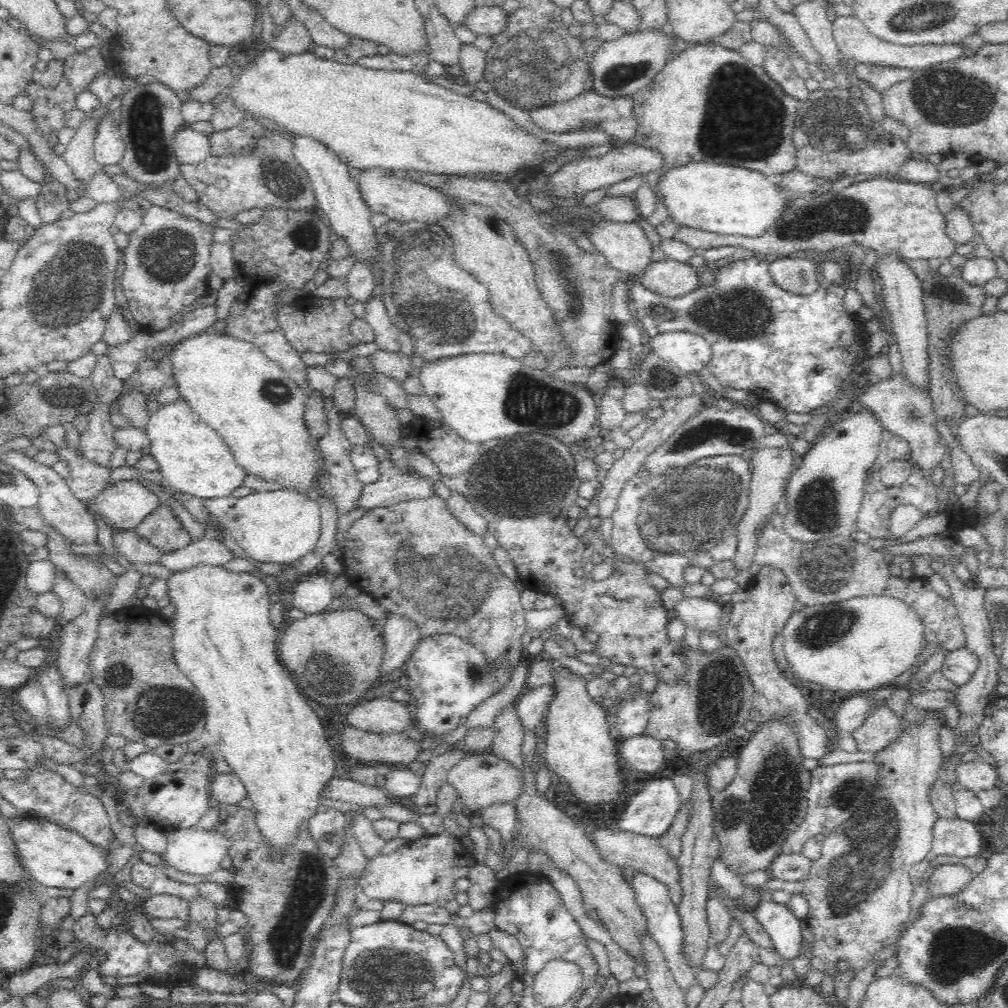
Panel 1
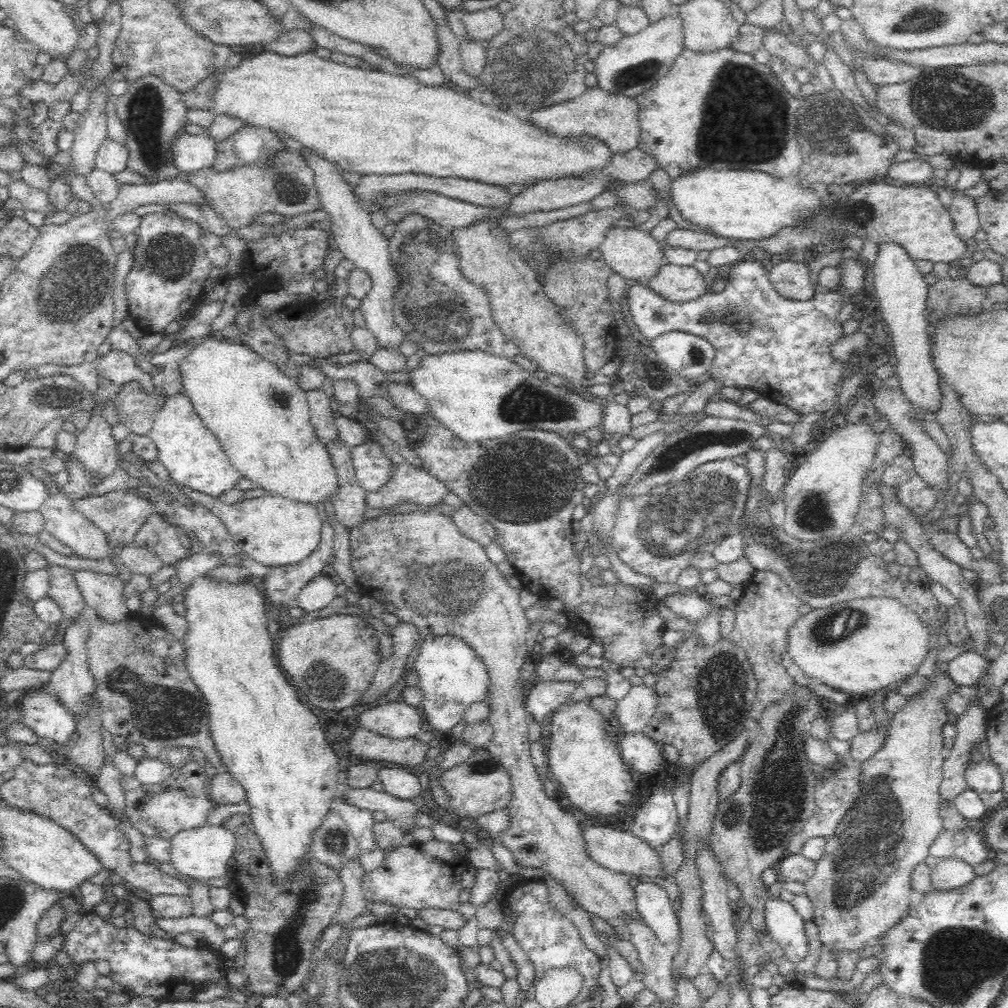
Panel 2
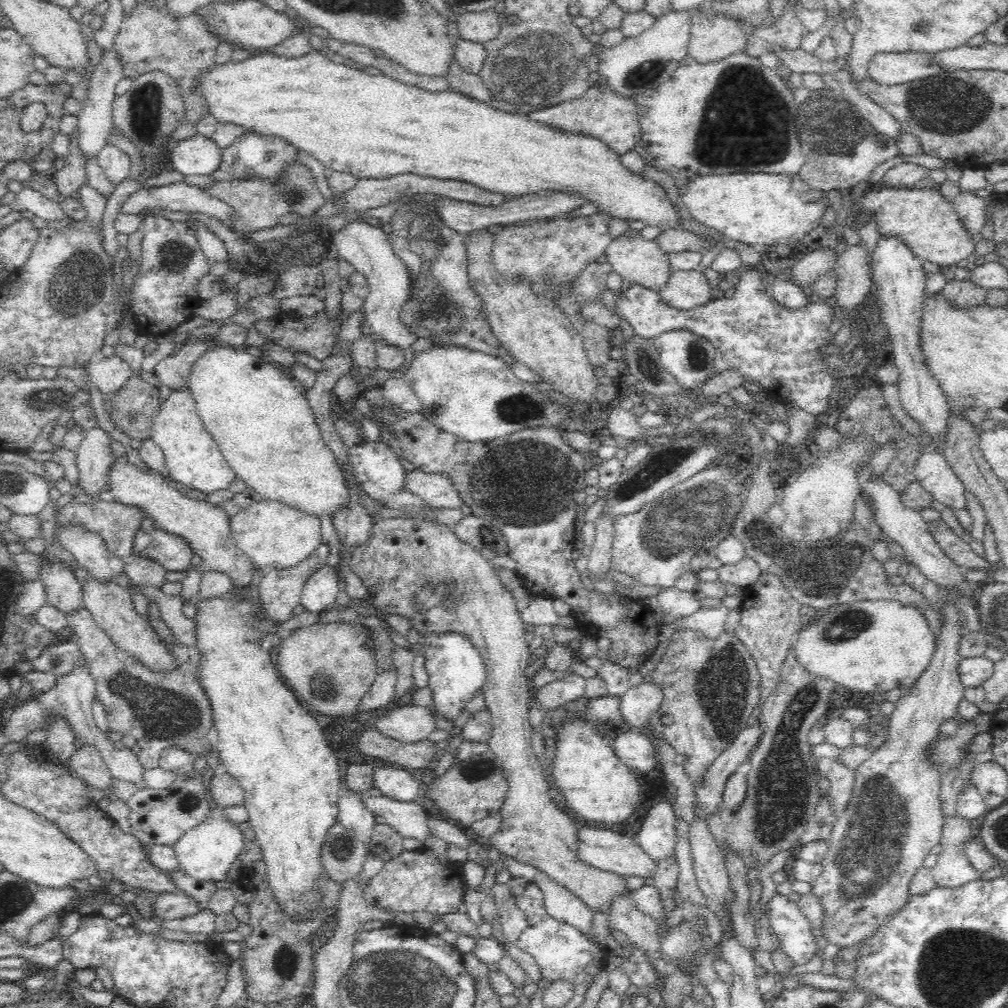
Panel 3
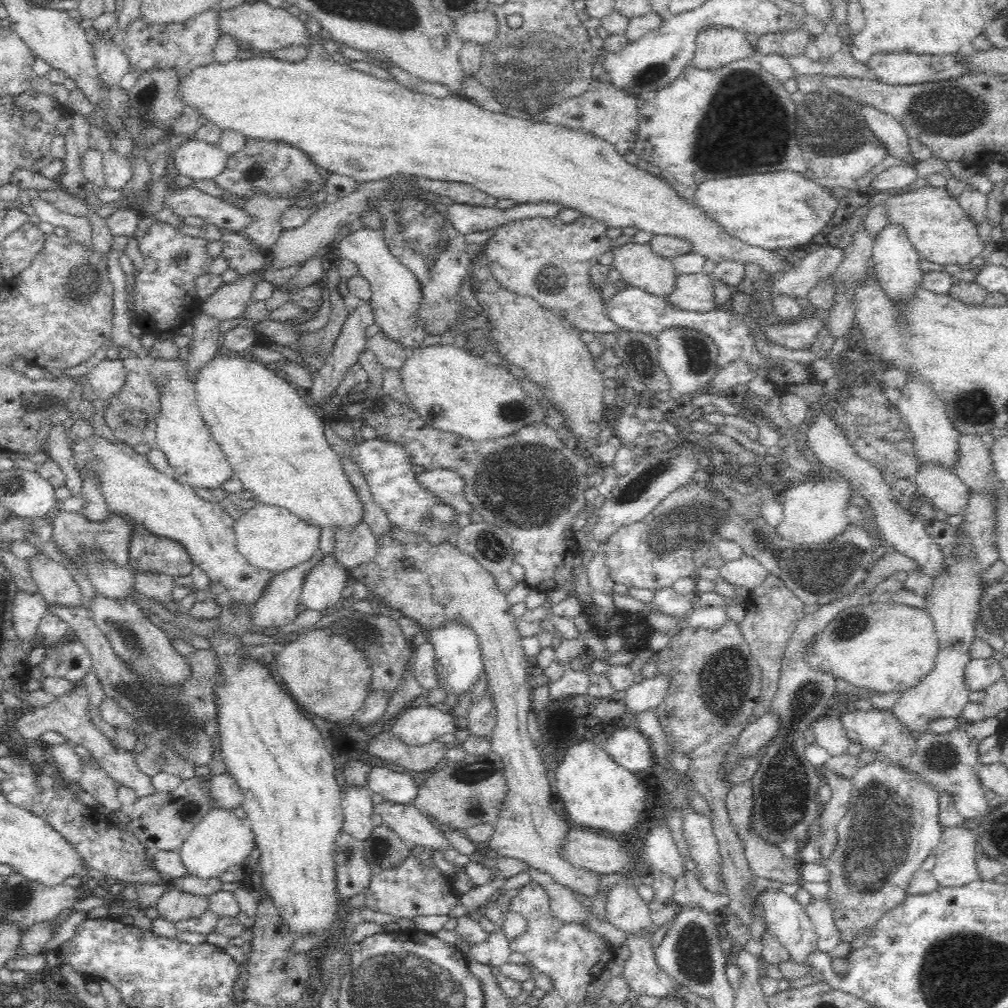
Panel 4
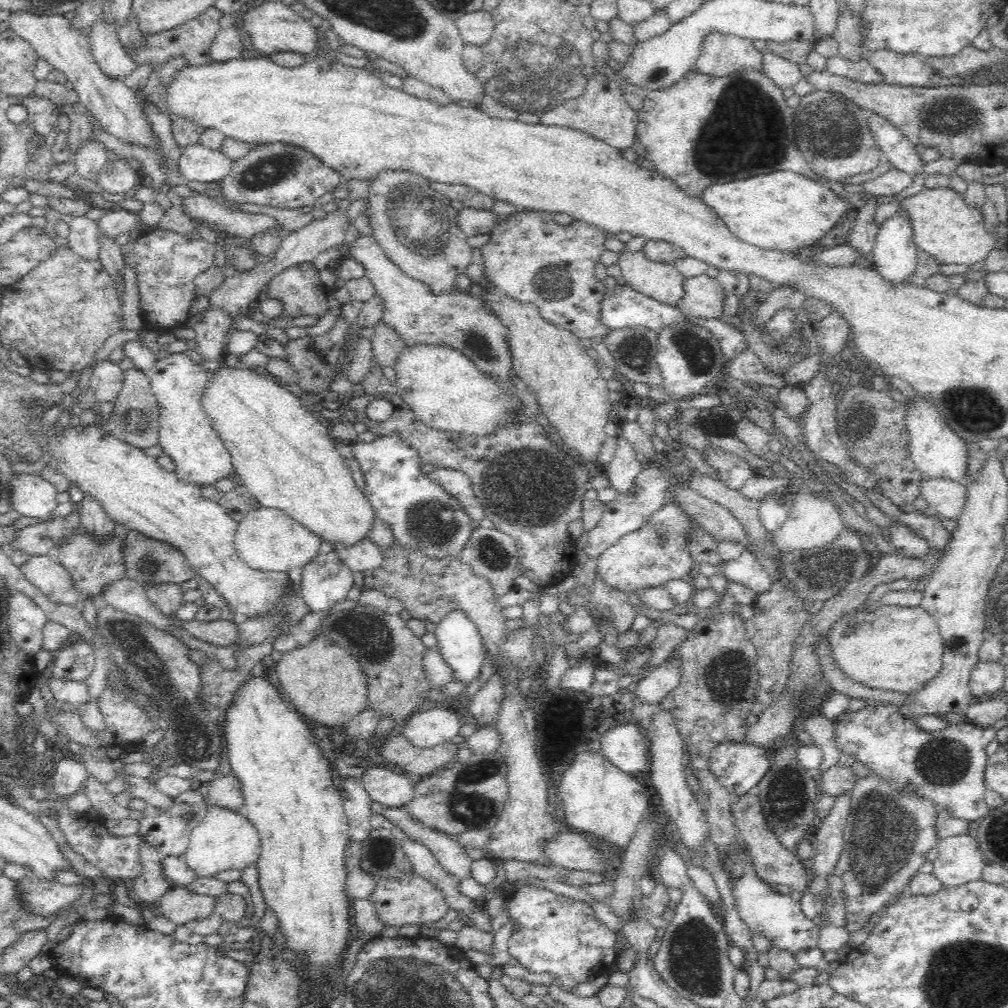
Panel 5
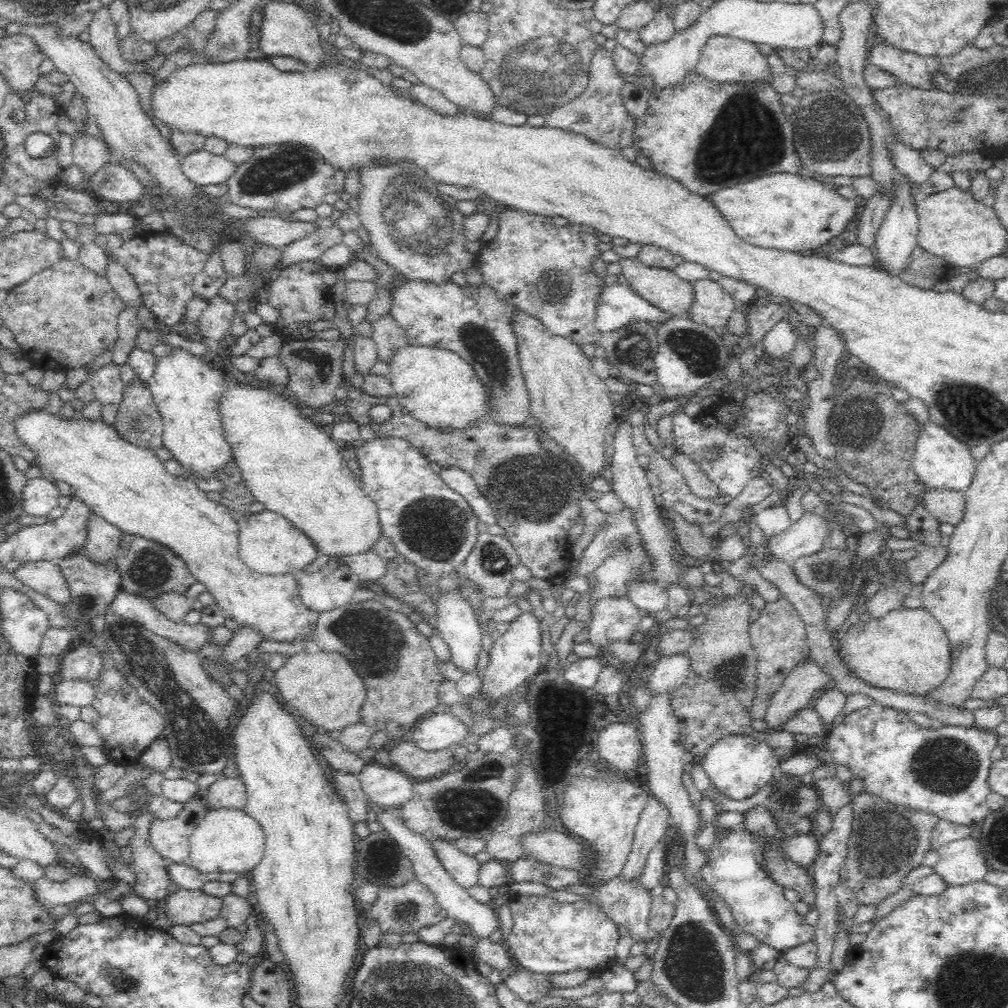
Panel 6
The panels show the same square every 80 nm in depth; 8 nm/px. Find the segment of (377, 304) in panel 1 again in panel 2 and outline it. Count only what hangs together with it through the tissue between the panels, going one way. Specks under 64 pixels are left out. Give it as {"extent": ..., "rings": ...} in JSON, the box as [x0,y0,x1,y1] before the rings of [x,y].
{"extent":[300,147,408,350],"rings":[[[306,147],[300,150],[300,156],[306,166],[313,172],[313,185],[318,195],[320,206],[330,222],[327,227],[331,233],[333,245],[342,249],[344,258],[350,260],[356,268],[366,270],[372,280],[372,288],[361,300],[361,312],[364,315],[365,327],[376,337],[377,345],[388,350],[396,350],[408,338],[403,330],[395,323],[392,314],[392,297],[399,282],[396,268],[389,254],[389,240],[380,229],[372,224],[370,212],[358,199],[354,186],[344,180],[345,169],[340,168],[334,161],[328,160],[316,149]]]}

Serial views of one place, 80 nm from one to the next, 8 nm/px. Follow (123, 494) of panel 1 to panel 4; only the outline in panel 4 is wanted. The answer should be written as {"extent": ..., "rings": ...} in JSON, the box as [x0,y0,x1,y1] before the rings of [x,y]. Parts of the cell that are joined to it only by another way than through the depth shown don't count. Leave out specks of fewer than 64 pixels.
{"extent":[52,510,135,567],"rings":[[[55,510],[52,514],[53,541],[66,558],[70,558],[74,564],[79,564],[79,552],[86,548],[99,548],[108,555],[108,559],[114,565],[120,567],[129,566],[129,551],[135,528],[134,521],[124,514],[110,512],[104,522],[89,520],[84,512],[66,512],[66,510]]]}

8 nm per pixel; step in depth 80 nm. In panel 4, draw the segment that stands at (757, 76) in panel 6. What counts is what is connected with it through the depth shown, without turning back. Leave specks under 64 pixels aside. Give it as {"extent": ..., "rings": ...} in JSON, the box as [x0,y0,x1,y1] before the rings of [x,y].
{"extent":[693,25,757,69],"rings":[[[707,25],[695,37],[693,66],[702,69],[722,68],[734,60],[757,59],[747,35],[725,25]]]}

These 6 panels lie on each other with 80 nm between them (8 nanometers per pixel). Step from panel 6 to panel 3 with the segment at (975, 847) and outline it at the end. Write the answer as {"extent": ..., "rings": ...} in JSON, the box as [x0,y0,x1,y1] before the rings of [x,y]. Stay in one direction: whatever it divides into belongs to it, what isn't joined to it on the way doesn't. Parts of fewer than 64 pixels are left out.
{"extent":[931,814,980,888],"rings":[[[957,814],[944,817],[942,852],[931,868],[937,887],[960,888],[980,876],[963,853],[963,844],[972,836],[971,832],[970,822],[965,818]]]}

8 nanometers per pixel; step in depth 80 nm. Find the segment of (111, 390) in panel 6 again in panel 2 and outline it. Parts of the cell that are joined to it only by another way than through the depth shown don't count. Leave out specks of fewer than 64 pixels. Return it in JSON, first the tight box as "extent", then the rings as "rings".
{"extent":[93,349,143,385],"rings":[[[111,349],[108,354],[98,358],[93,364],[98,374],[102,373],[106,379],[120,385],[128,381],[137,381],[143,373],[138,358],[126,351]]]}

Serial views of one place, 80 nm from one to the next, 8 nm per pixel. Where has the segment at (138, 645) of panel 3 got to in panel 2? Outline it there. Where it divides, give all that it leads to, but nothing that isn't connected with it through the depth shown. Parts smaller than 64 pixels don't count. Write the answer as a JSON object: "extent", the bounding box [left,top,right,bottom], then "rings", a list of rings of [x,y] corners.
{"extent":[71,570,130,621],"rings":[[[92,570],[71,571],[85,604],[106,621],[126,620],[130,616],[126,599],[122,597],[122,580],[112,574]]]}

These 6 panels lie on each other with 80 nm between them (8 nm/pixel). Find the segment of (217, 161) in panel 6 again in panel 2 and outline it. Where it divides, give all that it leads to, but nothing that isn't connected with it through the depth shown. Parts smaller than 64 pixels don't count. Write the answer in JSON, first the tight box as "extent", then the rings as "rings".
{"extent":[172,131,216,172],"rings":[[[184,131],[172,145],[174,163],[180,172],[202,170],[215,162],[216,141],[206,133],[187,134]]]}

